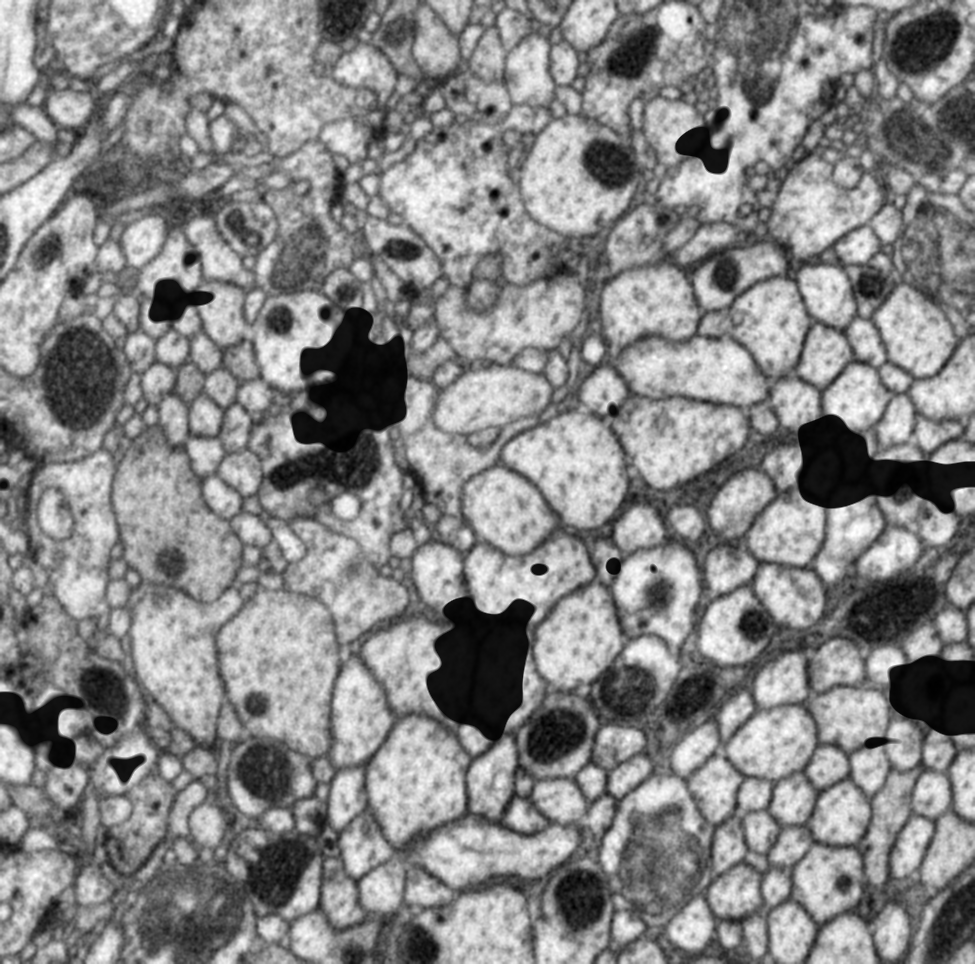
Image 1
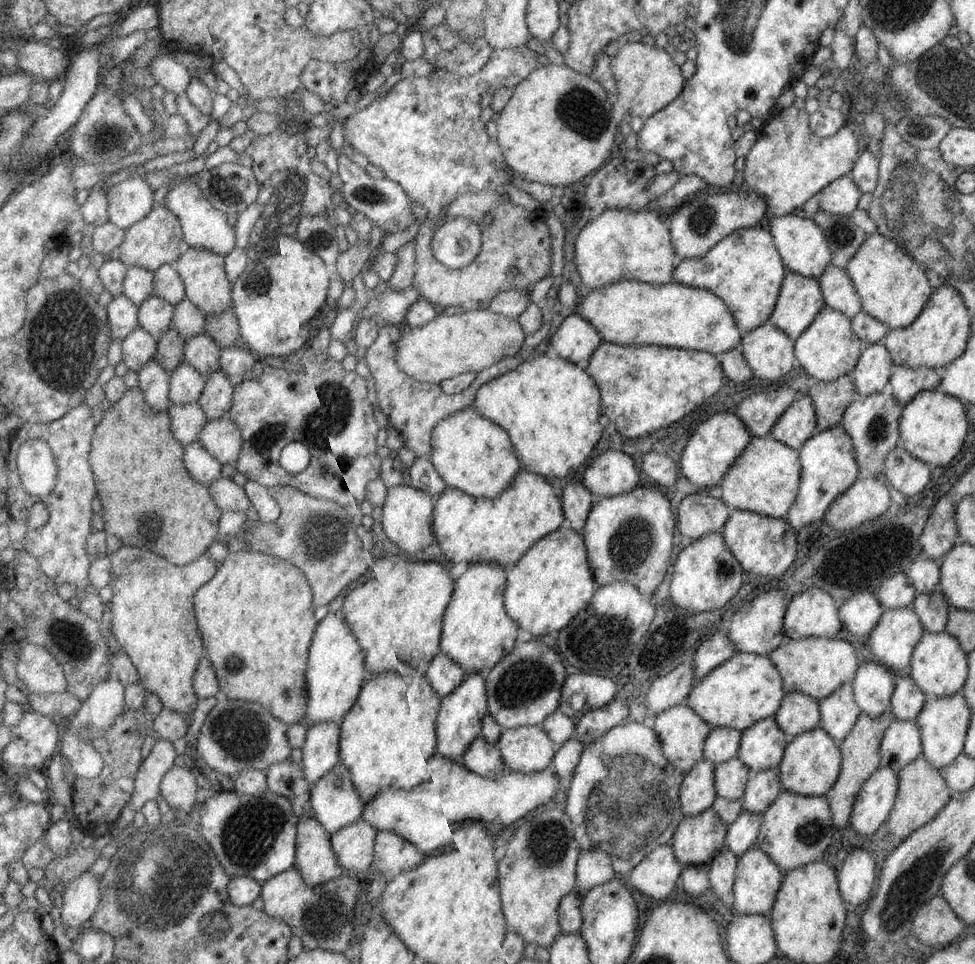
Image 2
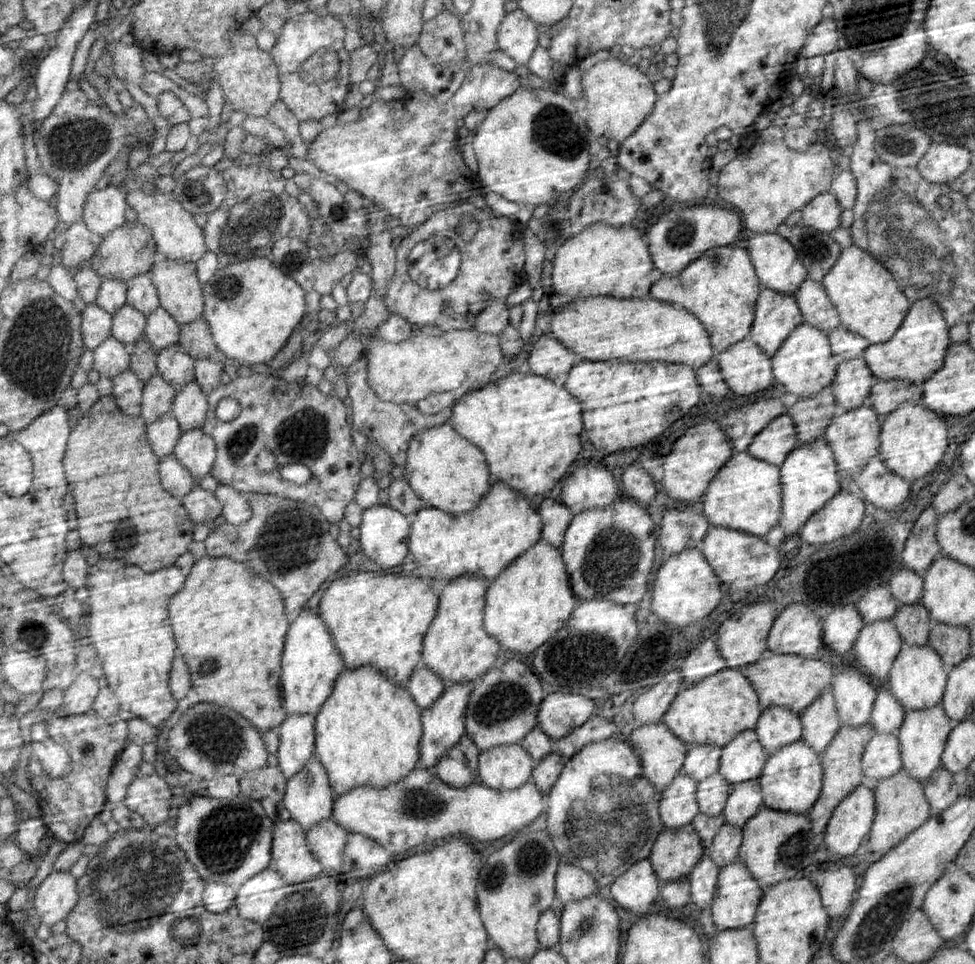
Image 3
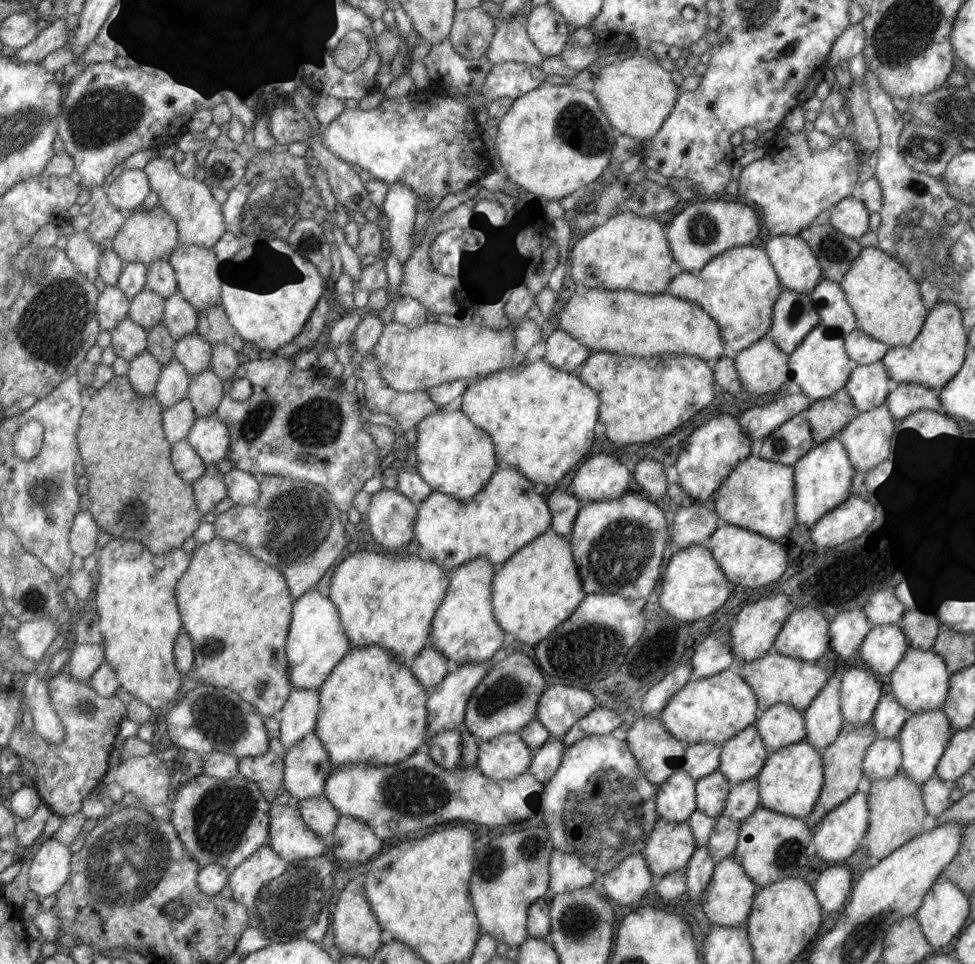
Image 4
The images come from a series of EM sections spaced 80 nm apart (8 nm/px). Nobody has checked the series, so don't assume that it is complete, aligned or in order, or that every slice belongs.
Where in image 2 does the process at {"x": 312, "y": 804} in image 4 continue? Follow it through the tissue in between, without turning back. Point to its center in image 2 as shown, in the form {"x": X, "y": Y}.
{"x": 353, "y": 845}

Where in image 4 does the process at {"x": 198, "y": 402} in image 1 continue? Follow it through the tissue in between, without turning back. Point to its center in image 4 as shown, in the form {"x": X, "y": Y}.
{"x": 172, "y": 387}

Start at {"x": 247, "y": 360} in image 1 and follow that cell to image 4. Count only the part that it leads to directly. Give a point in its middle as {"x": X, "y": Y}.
{"x": 213, "y": 325}

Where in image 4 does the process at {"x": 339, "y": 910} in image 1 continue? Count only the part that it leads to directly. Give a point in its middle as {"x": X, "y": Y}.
{"x": 288, "y": 835}

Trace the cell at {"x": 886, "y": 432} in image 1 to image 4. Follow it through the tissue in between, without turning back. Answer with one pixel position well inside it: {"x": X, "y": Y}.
{"x": 868, "y": 385}

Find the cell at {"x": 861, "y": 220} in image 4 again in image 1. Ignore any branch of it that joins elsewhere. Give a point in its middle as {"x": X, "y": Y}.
{"x": 858, "y": 246}

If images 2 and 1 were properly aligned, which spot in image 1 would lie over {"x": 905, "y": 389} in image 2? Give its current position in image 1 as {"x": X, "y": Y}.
{"x": 932, "y": 434}

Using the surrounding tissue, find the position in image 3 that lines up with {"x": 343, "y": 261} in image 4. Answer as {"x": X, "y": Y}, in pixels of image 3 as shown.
{"x": 324, "y": 276}

